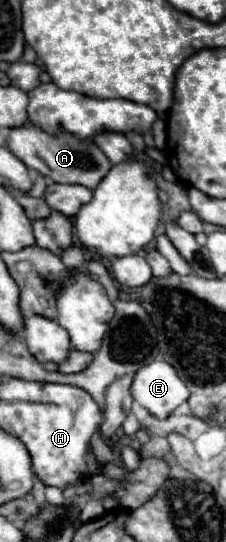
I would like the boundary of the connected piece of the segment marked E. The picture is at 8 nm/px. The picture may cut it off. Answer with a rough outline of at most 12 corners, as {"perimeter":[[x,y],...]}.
{"perimeter":[[165,360],[137,370],[135,402],[167,418],[189,398]]}

